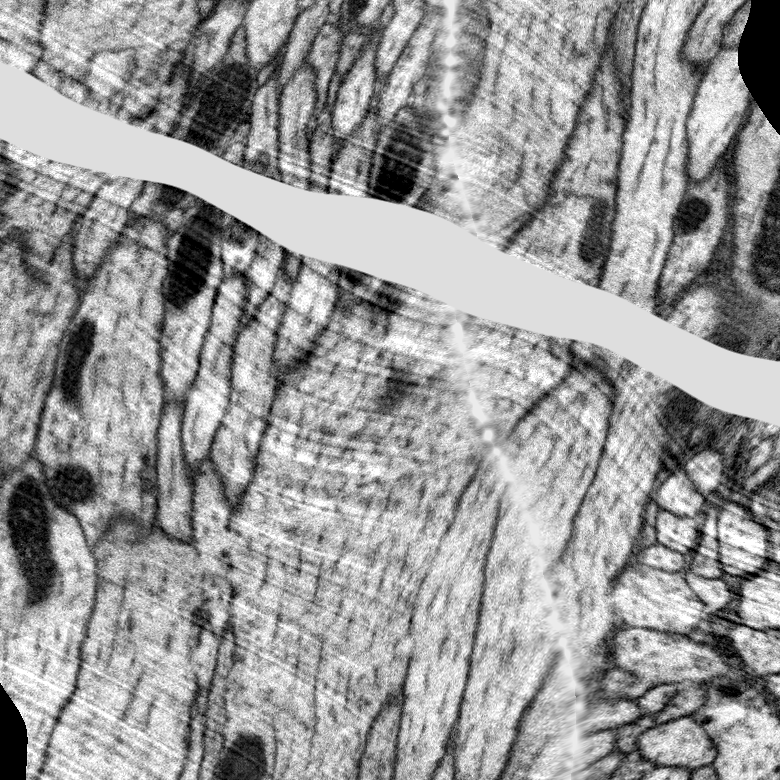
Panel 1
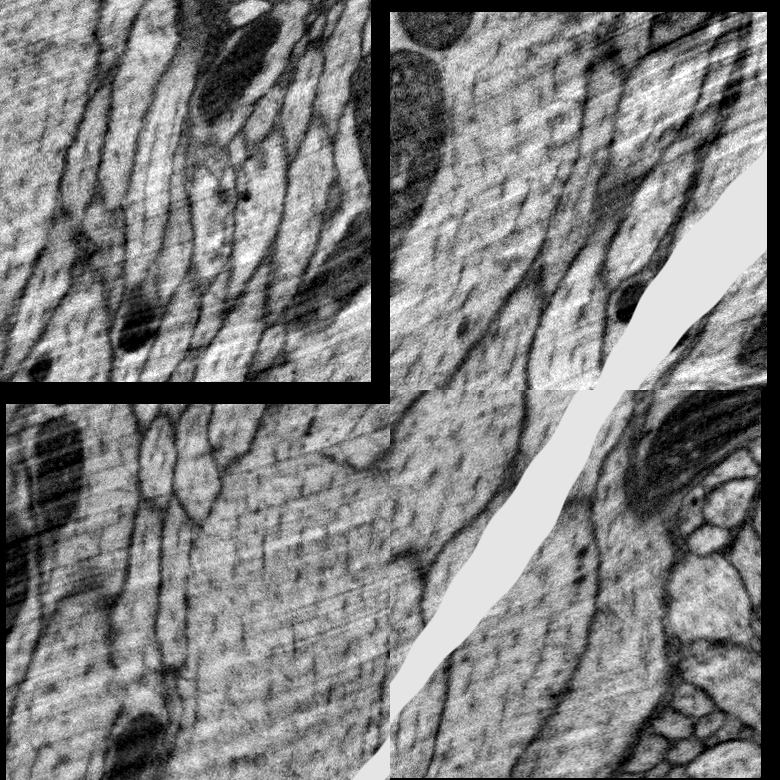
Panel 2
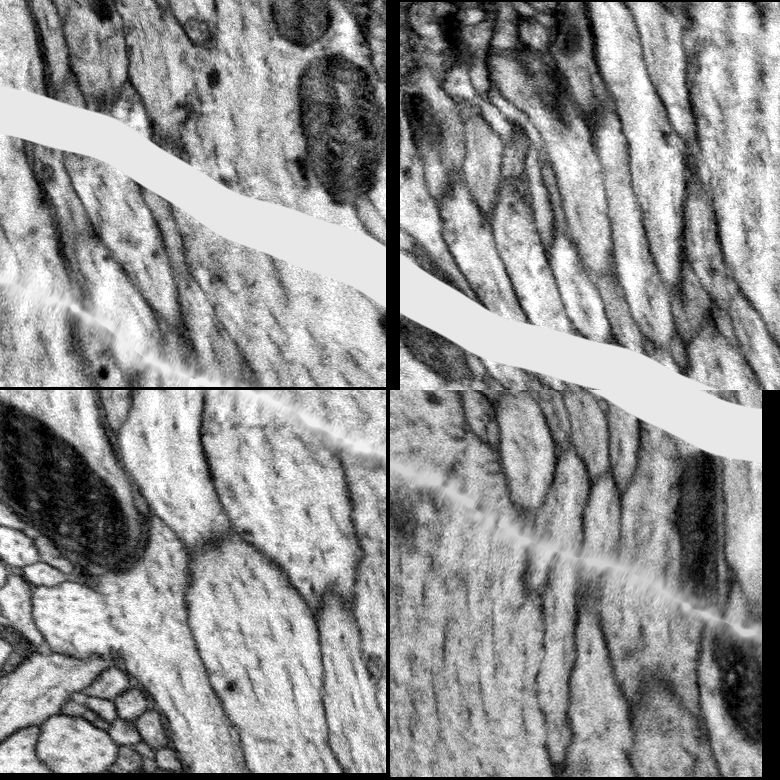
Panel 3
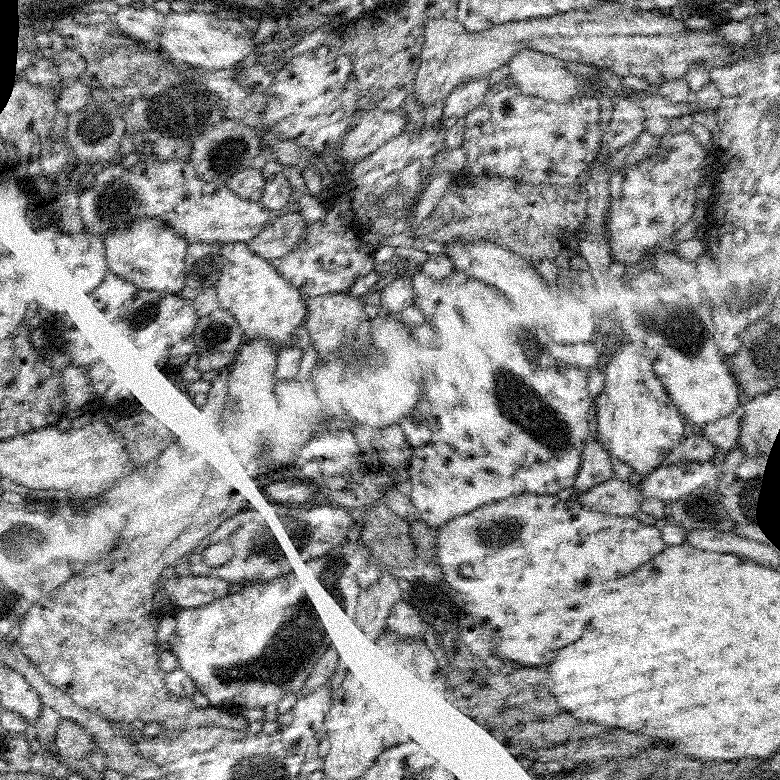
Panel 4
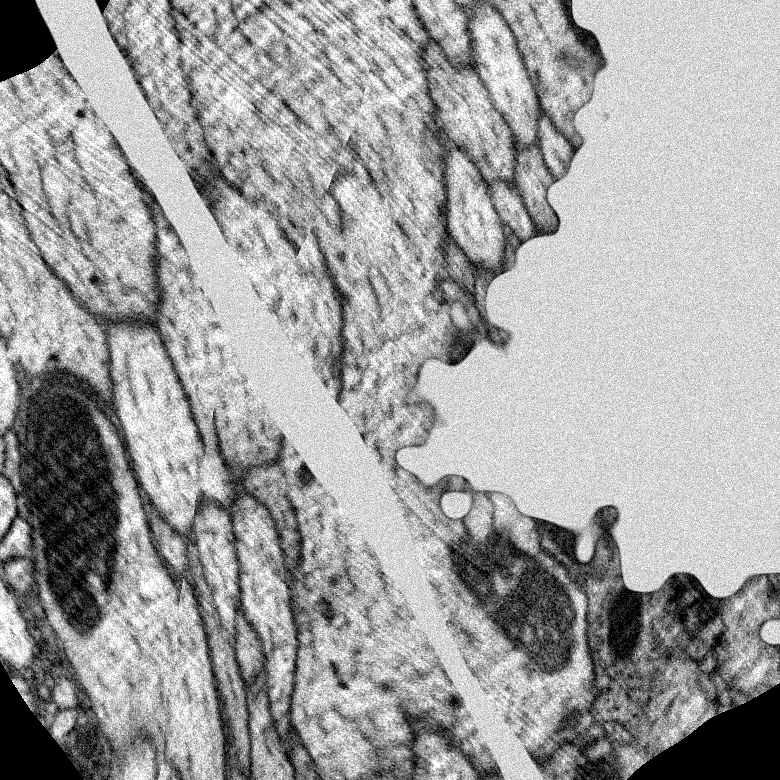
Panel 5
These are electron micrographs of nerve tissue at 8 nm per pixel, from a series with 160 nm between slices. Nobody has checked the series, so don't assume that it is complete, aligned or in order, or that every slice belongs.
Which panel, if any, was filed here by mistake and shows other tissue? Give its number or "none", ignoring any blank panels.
4

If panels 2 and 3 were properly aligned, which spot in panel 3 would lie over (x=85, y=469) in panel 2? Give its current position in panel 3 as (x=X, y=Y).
(x=673, y=489)

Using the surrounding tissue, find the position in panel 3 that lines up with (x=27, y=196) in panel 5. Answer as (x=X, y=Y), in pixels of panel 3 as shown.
(x=254, y=757)

